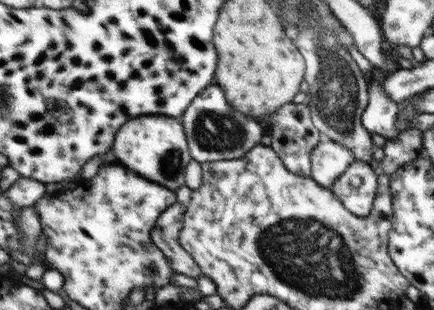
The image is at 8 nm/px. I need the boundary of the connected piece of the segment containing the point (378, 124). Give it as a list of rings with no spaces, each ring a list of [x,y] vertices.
[[[373,73],[373,80],[368,82],[368,107],[361,122],[370,133],[380,134],[388,141],[398,139],[400,131],[397,131],[395,123],[402,108],[384,93],[383,80],[382,75]]]

